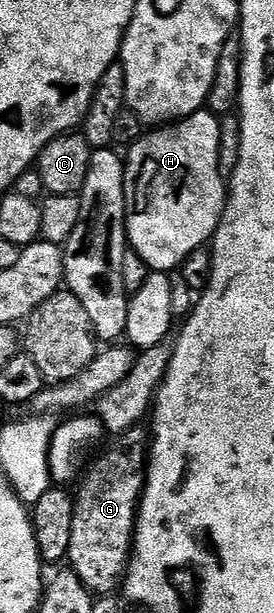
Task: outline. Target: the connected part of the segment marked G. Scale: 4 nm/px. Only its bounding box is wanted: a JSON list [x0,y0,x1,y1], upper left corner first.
[67,426,151,594]

